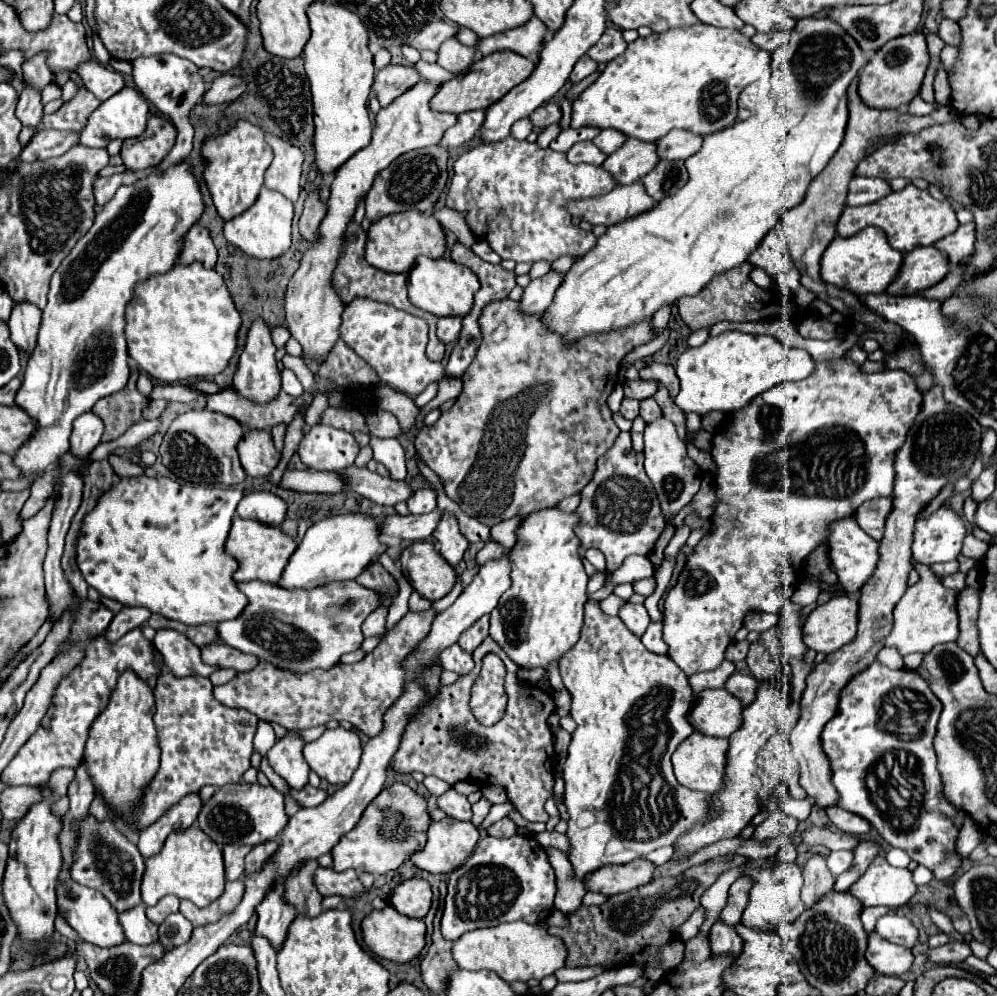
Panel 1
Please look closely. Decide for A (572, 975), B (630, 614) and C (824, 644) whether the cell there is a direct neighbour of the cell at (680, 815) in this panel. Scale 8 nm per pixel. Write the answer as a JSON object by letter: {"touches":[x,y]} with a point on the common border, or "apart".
{"A":"apart","B":{"touches":[627,627]},"C":"apart"}

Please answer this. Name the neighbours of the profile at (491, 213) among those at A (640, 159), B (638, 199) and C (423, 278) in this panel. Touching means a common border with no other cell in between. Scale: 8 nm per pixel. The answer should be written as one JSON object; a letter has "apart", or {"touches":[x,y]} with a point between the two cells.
{"A":{"touches":[609,175]},"B":{"touches":[586,198]},"C":"apart"}

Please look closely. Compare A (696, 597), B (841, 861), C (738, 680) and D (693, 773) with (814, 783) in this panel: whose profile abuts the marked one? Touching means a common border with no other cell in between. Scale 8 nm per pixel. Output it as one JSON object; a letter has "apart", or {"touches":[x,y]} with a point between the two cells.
{"A":{"touches":[902,443]},"B":"apart","C":"apart","D":"apart"}

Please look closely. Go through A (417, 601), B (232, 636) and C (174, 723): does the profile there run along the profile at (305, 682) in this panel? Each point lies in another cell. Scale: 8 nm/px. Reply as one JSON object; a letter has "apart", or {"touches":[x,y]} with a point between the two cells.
{"A":{"touches":[420,611]},"B":{"touches":[297,671]},"C":{"touches":[232,707]}}

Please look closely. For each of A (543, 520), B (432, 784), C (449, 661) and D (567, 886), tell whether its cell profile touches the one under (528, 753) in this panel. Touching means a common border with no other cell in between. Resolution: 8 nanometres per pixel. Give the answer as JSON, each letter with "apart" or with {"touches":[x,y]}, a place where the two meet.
{"A":{"touches":[505,651]},"B":{"touches":[440,778]},"C":{"touches":[473,666]},"D":"apart"}

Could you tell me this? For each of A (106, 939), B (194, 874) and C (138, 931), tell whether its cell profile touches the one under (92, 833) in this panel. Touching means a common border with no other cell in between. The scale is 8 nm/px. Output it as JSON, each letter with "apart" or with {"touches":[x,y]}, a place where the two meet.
{"A":{"touches":[97,891]},"B":{"touches":[141,881]},"C":{"touches":[130,907]}}

